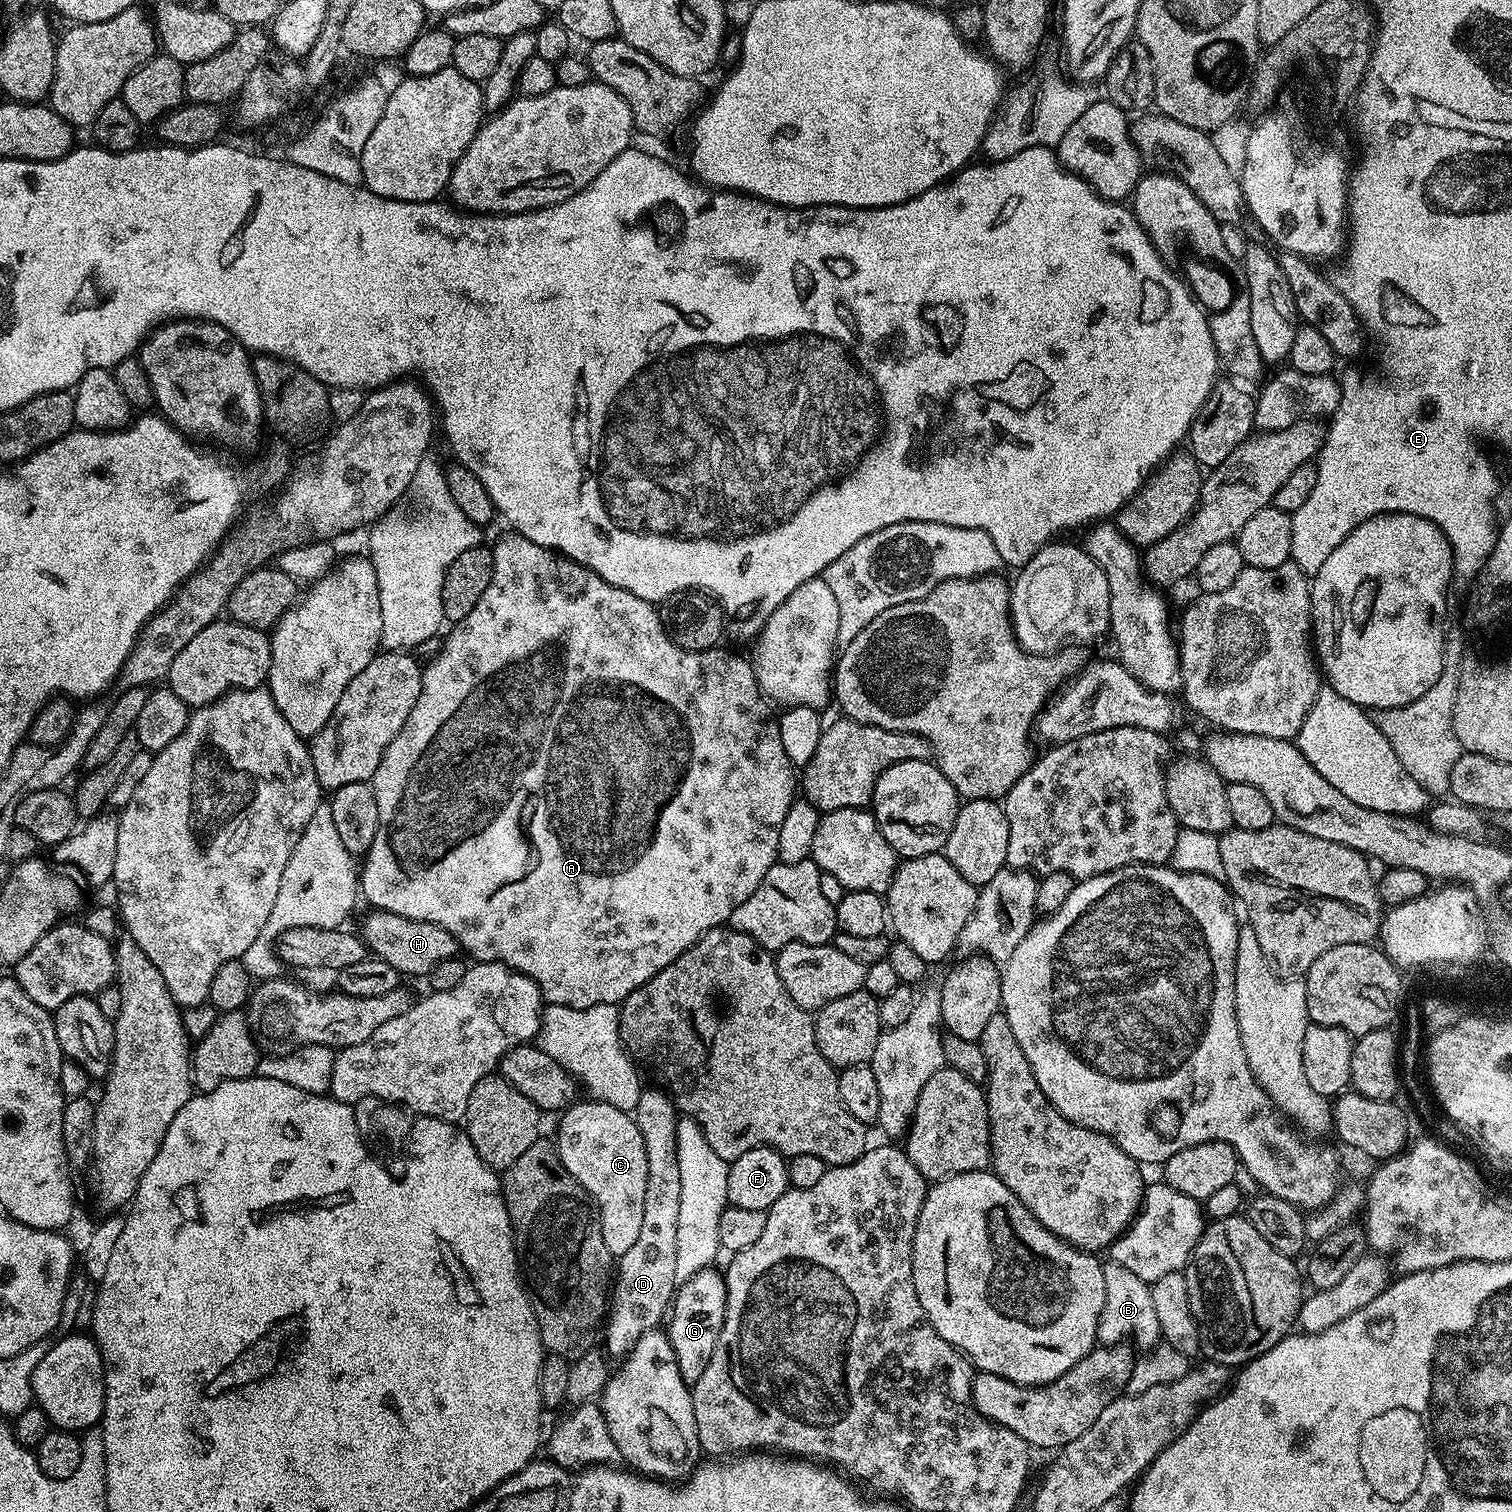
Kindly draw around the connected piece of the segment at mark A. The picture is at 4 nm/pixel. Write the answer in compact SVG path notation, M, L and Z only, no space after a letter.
M508 530L497 544L491 545L494 558L494 574L490 586L486 586L486 594L478 598L478 606L466 614L466 618L455 621L451 625L452 633L444 640L440 653L429 664L423 665L422 690L418 694L418 702L414 702L414 710L410 710L410 718L398 730L394 742L386 746L382 754L382 762L378 762L378 770L374 770L371 786L374 798L378 802L378 834L374 834L374 842L370 842L370 850L365 852L362 863L358 868L360 892L372 903L373 909L390 914L402 914L402 918L414 918L418 922L434 922L434 926L442 926L450 934L454 934L459 947L464 948L473 957L473 961L481 964L504 964L515 972L526 974L540 987L541 997L548 1004L570 1006L571 1008L589 1008L599 1004L619 1005L638 986L650 982L658 970L670 966L674 958L678 958L702 934L712 928L728 924L730 914L758 890L758 882L766 878L766 870L778 863L776 851L778 850L778 830L782 830L782 822L786 818L786 810L790 810L792 801L798 796L798 772L786 754L786 746L782 746L780 725L777 717L772 716L769 701L760 691L756 681L756 669L747 659L727 652L724 646L707 648L701 652L691 652L678 646L668 636L664 628L664 621L660 619L657 605L650 600L638 598L638 594L630 594L630 590L622 590L618 586L610 586L606 578L594 574L586 566L574 562L569 556L562 556L546 546L538 546L538 542L530 542L522 534Z

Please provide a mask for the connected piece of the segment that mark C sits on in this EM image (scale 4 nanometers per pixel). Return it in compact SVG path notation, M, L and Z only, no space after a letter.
M588 1098L585 1101L585 1104L580 1104L581 1102L573 1103L559 1113L558 1119L560 1119L560 1125L557 1126L556 1137L554 1137L556 1153L565 1170L583 1186L586 1194L590 1194L590 1198L596 1204L596 1209L600 1211L602 1238L606 1241L606 1250L610 1250L613 1258L618 1258L622 1254L626 1254L626 1250L630 1250L630 1246L634 1246L634 1242L638 1239L638 1230L642 1230L642 1210L645 1209L647 1188L646 1146L642 1142L642 1134L638 1130L635 1119L629 1113L618 1110L613 1104L603 1104L600 1100Z

